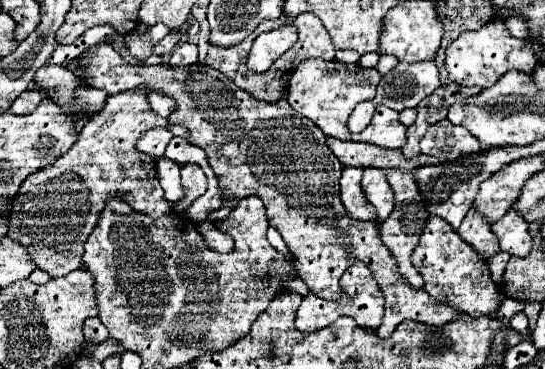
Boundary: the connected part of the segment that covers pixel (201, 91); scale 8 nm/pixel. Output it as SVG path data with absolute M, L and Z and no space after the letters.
M106 43L88 51L80 61L68 63L66 69L74 71L88 85L108 91L108 95L144 85L150 91L160 89L164 95L174 97L178 109L168 121L184 125L188 129L188 143L206 151L208 163L218 177L222 201L240 201L250 195L262 199L270 225L286 241L294 255L296 273L314 295L348 302L350 297L340 290L340 277L354 261L362 261L370 267L386 299L382 329L376 331L382 339L390 337L404 319L416 319L426 325L446 325L460 315L460 311L438 303L426 291L414 291L408 281L404 281L396 259L380 241L374 221L348 217L338 191L330 191L340 187L344 165L328 149L326 135L310 119L296 115L286 97L278 103L256 101L208 65L130 65Z

